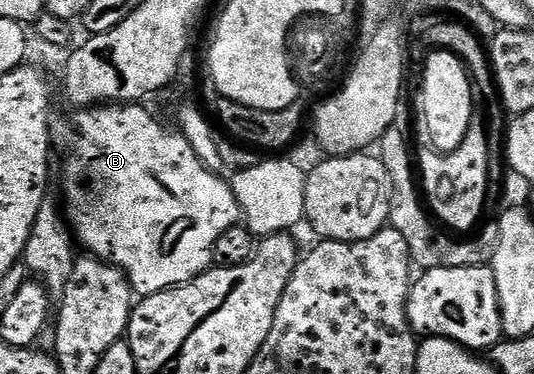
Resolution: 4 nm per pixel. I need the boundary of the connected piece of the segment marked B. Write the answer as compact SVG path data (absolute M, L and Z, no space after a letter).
M128 103L125 105L99 105L87 107L81 113L74 113L71 119L62 119L53 124L52 147L55 152L62 151L62 203L64 218L77 242L86 246L85 250L97 259L118 267L125 273L139 296L155 295L169 287L178 287L195 279L197 275L203 275L210 270L214 263L214 246L216 241L227 229L239 226L243 218L243 212L234 196L231 184L219 172L210 171L196 157L192 145L182 135L181 130L173 126L165 127L146 105Z

